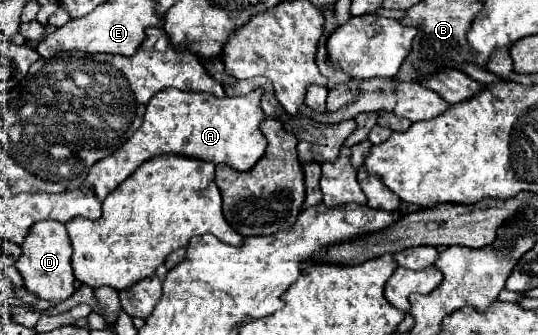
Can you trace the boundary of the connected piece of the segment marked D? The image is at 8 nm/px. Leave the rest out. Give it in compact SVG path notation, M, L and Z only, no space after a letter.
M41 220L29 228L27 238L21 244L21 258L17 260L17 270L25 280L25 288L43 300L61 302L75 292L75 276L71 268L71 240L67 236L65 224L57 220Z

